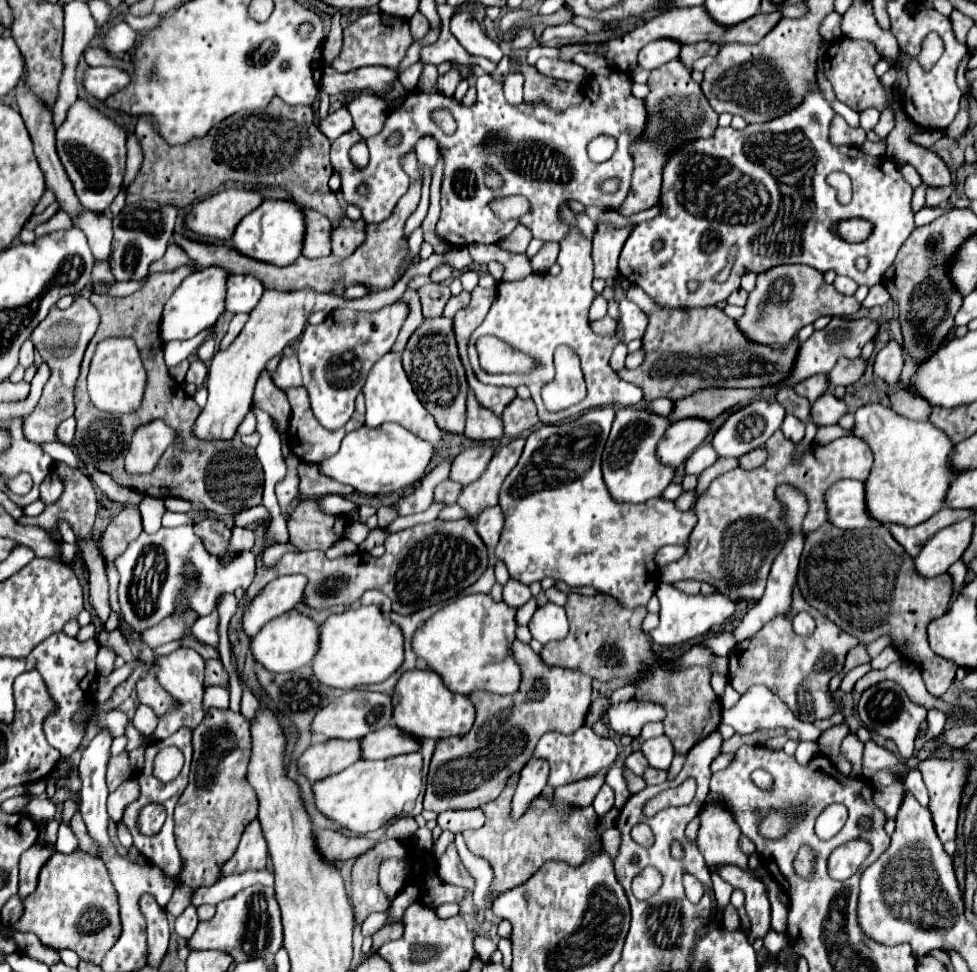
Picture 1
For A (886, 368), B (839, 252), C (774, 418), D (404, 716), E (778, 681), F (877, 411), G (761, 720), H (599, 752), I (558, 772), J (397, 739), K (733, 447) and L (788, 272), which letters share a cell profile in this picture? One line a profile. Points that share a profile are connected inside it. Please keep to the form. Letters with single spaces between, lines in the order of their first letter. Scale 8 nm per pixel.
A
B
C K
D
E
F
G
H I
J
L

